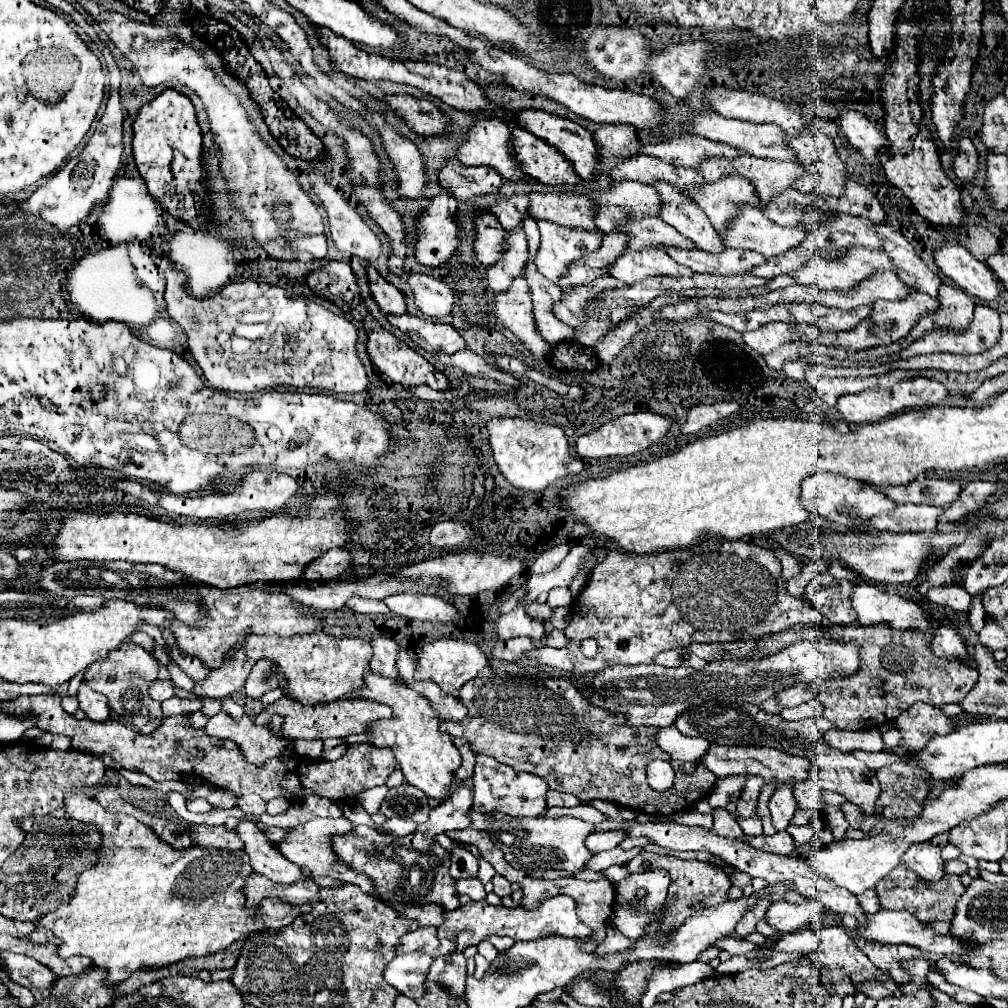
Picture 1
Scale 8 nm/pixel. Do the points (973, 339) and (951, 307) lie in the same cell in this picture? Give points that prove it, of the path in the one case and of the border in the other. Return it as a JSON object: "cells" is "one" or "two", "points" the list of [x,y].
{"cells":"two","points":[[917,341],[922,339],[927,333],[932,333],[936,330],[950,331],[951,333],[967,332],[971,328],[975,309],[979,303]]}

